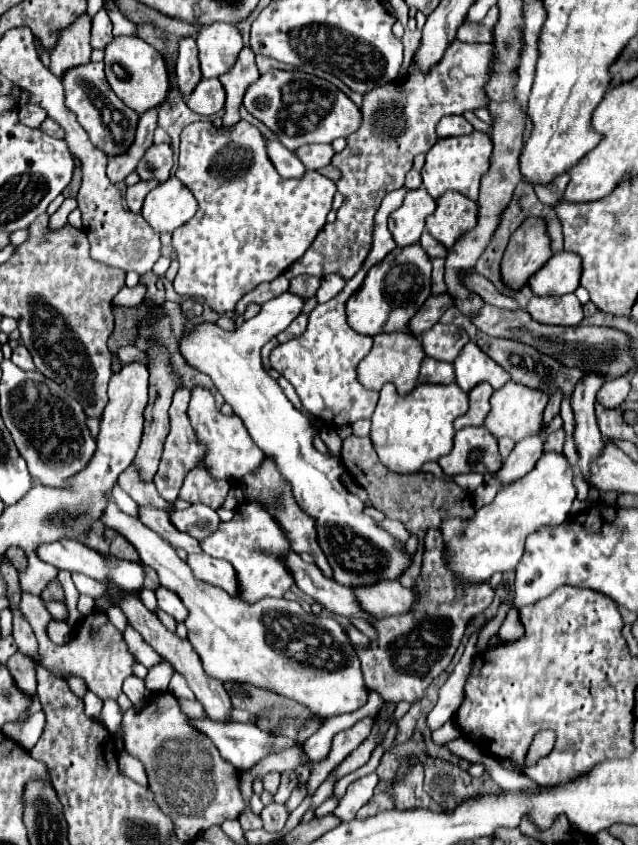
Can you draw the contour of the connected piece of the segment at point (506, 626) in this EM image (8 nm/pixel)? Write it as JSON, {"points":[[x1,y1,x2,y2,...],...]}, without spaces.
{"points":[[510,611,508,617,506,617,506,621,502,623,502,627,498,631,498,637,502,637,504,641,514,641,514,639,522,637,522,633,524,633,524,627,520,623,518,613,516,611]]}

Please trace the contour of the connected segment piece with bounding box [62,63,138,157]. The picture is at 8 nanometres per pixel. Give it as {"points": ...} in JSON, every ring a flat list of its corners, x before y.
{"points":[[90,63,90,65,74,67,66,71,62,83,66,91,66,107,76,115,78,123,90,135,92,143,100,147,108,157,124,153,134,141,138,115,130,107,122,105,122,101,118,101,118,97,110,89,104,77,104,63]]}

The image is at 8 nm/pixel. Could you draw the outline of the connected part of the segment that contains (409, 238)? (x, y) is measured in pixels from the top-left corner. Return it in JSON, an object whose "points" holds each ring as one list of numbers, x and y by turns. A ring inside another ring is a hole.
{"points":[[424,187,408,191,400,209,388,217,388,229,398,247,406,247,420,241,424,231,424,219,434,213,436,201]]}

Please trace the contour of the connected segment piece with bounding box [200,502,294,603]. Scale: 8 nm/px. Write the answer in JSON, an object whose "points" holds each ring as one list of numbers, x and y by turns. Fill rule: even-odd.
{"points":[[245,502,241,506,242,512,236,510,234,519,220,523,210,537,200,541,202,551,232,563,238,577,238,597,242,601,256,603,264,597,282,597,294,585,294,579,282,565,282,553,290,549,286,535,258,502]]}

